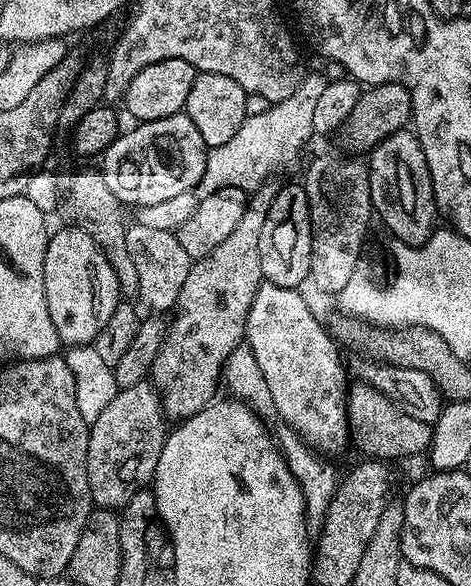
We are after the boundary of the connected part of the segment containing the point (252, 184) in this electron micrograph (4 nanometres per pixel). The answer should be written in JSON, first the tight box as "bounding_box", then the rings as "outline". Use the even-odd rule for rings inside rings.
{"bounding_box":[194,72,327,199],"outline":[[[307,72],[296,91],[284,100],[273,102],[263,114],[246,117],[240,130],[227,143],[207,150],[204,175],[194,192],[201,199],[224,187],[240,187],[254,192],[274,171],[292,162],[309,137],[313,136],[315,106],[323,94],[327,79],[323,72]]]}

